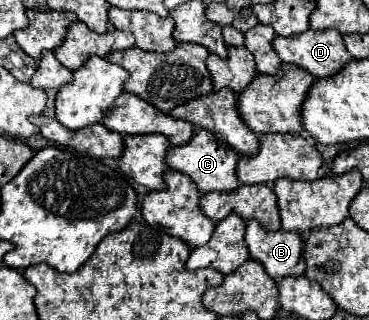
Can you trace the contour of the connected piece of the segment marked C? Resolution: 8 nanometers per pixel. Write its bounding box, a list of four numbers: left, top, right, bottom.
[165,128,239,192]

